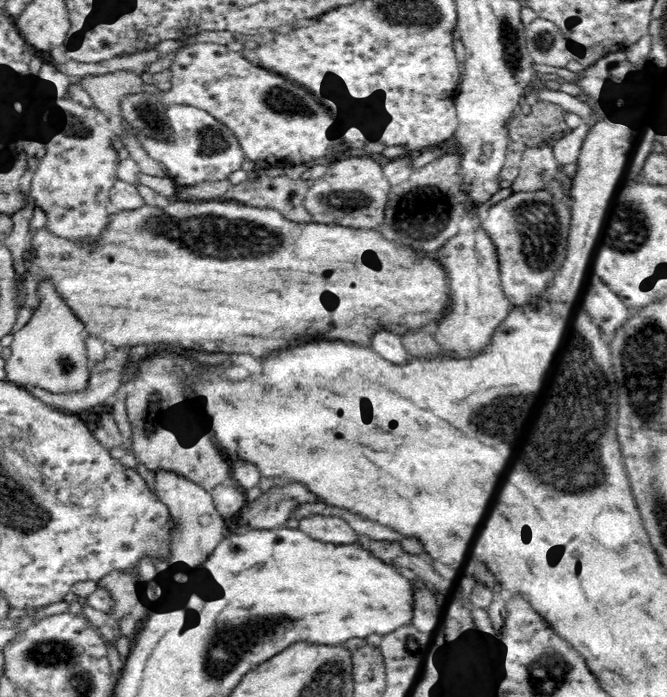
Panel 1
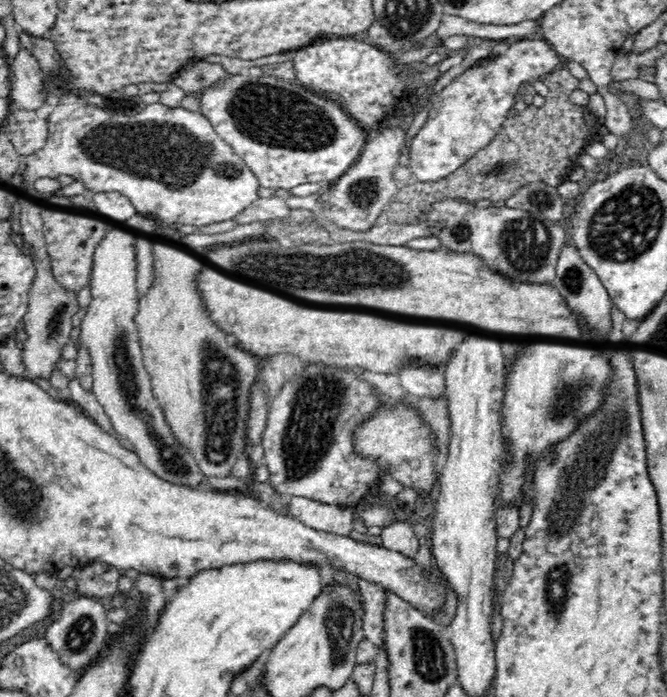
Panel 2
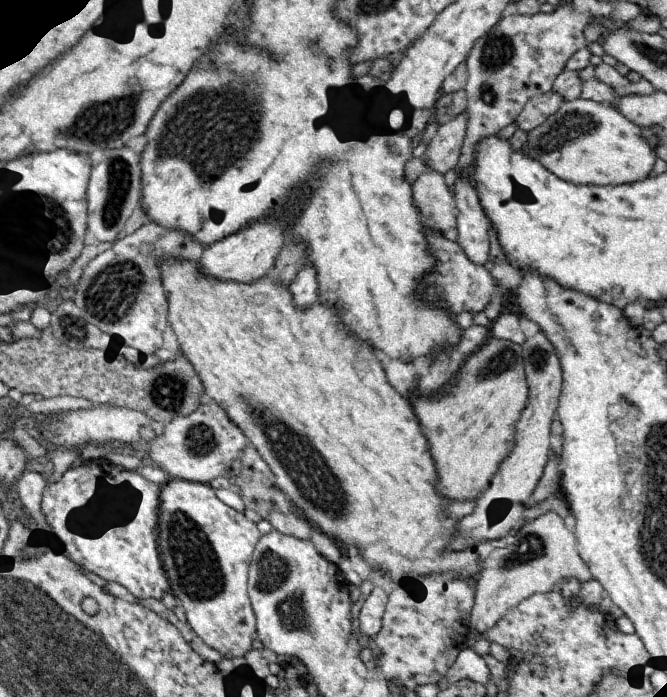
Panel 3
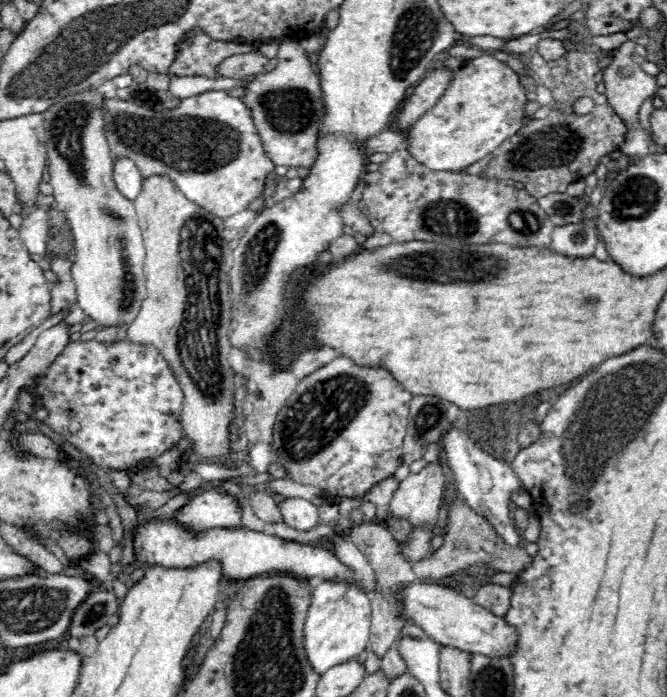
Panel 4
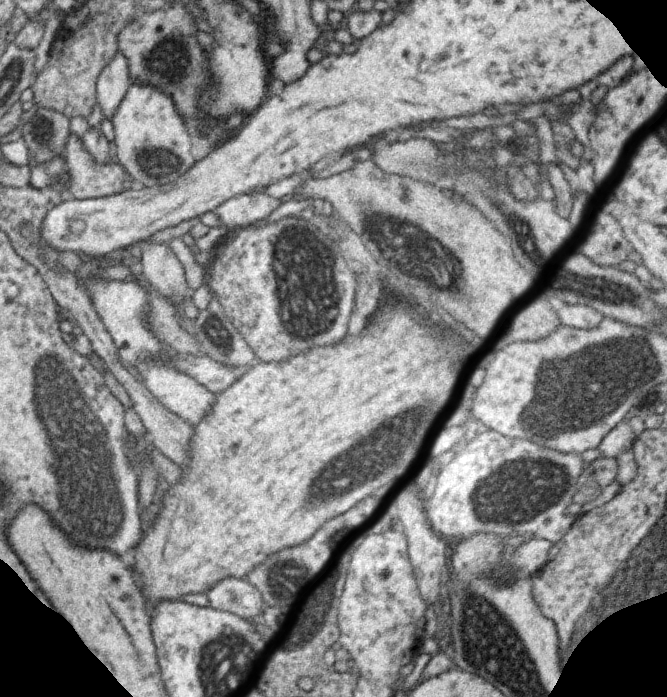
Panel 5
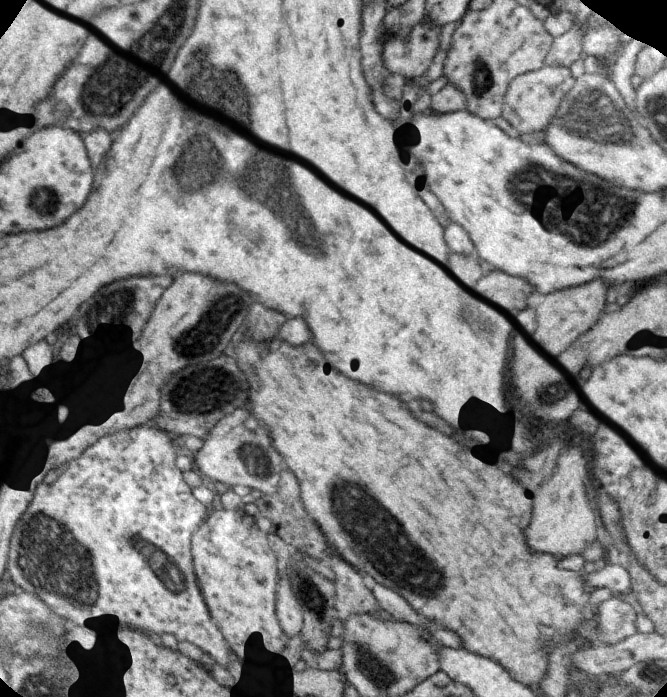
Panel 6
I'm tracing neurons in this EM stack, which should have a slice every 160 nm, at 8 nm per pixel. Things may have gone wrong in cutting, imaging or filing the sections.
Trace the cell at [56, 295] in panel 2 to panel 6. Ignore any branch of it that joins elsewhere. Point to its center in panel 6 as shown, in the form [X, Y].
[561, 522]

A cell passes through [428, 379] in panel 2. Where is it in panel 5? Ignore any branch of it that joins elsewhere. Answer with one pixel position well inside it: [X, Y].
[215, 378]

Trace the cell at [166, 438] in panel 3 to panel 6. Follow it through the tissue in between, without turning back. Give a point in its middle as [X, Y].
[237, 449]

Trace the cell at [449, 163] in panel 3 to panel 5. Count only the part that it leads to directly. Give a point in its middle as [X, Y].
[162, 271]

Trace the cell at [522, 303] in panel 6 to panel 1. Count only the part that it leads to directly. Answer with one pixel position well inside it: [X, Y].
[272, 511]

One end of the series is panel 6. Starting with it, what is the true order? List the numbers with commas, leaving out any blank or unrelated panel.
6, 1, 3, 2, 5, 4

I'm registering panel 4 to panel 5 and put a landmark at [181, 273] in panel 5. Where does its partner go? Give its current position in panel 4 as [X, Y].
[397, 513]

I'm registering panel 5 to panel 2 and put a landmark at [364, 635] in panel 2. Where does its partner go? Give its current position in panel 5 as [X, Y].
[119, 154]

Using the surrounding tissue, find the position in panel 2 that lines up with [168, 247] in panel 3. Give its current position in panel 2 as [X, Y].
[517, 319]

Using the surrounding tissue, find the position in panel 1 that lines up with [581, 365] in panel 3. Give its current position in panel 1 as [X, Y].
[155, 516]

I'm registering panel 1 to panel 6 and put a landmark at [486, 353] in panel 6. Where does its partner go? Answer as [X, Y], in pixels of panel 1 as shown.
[222, 435]

